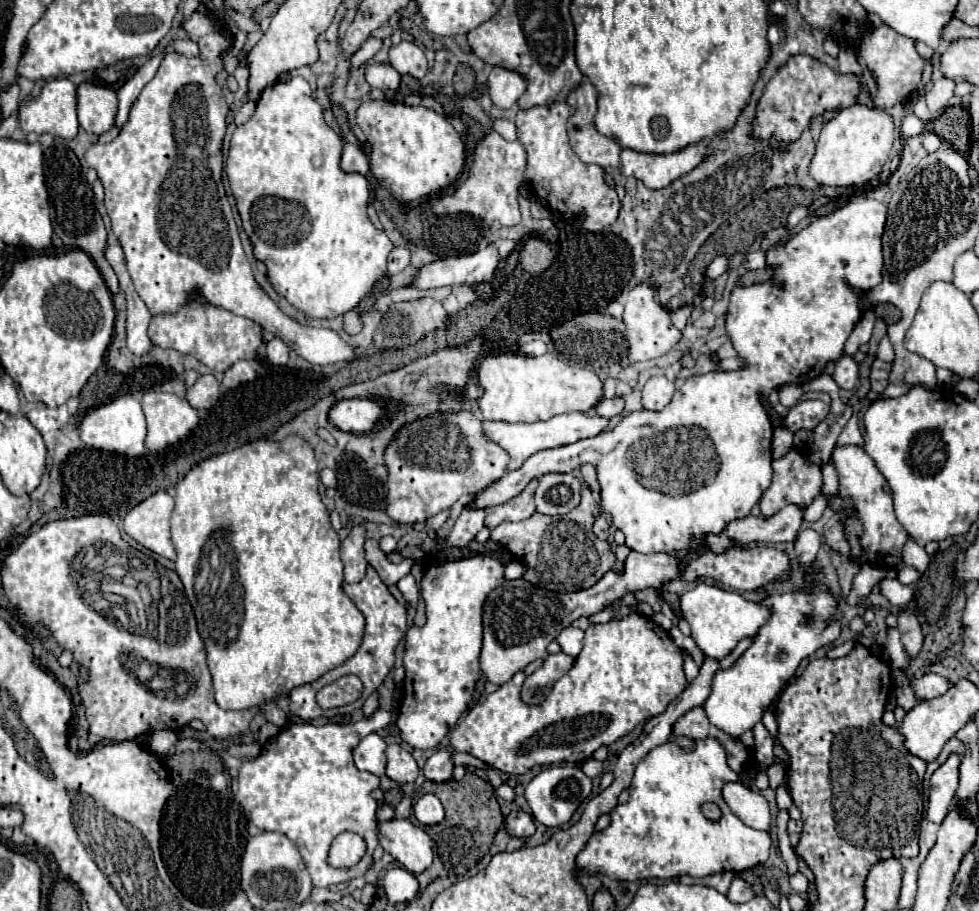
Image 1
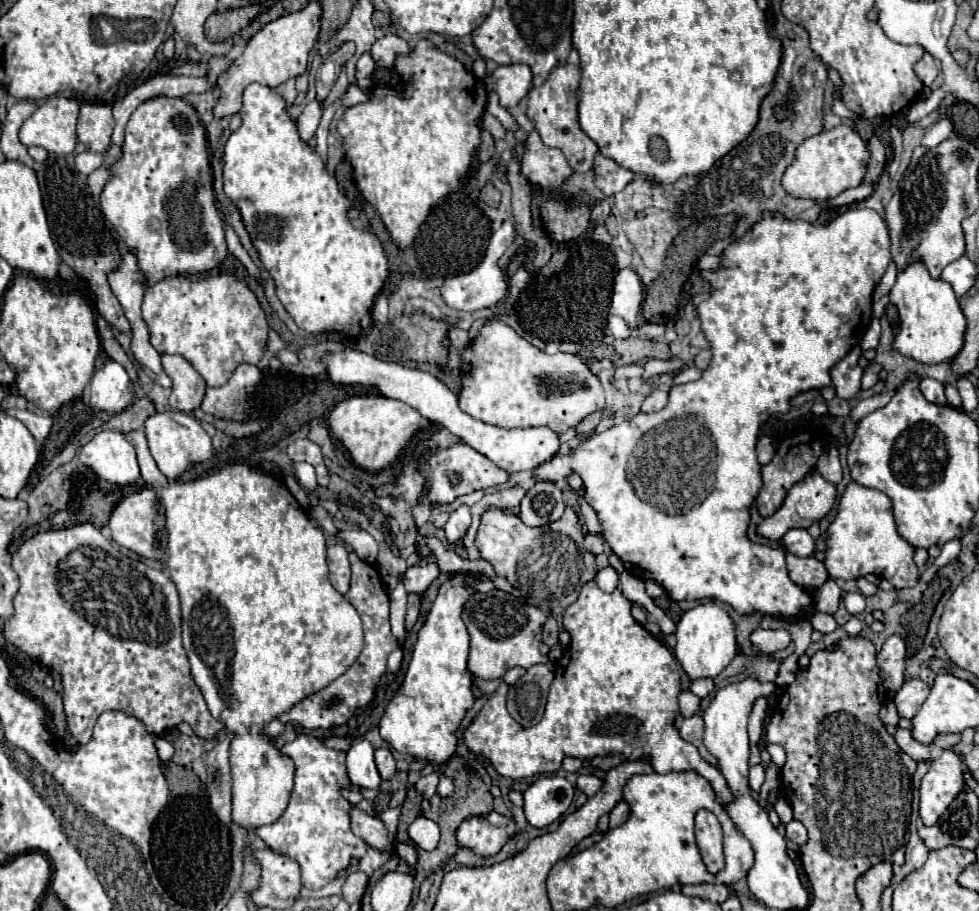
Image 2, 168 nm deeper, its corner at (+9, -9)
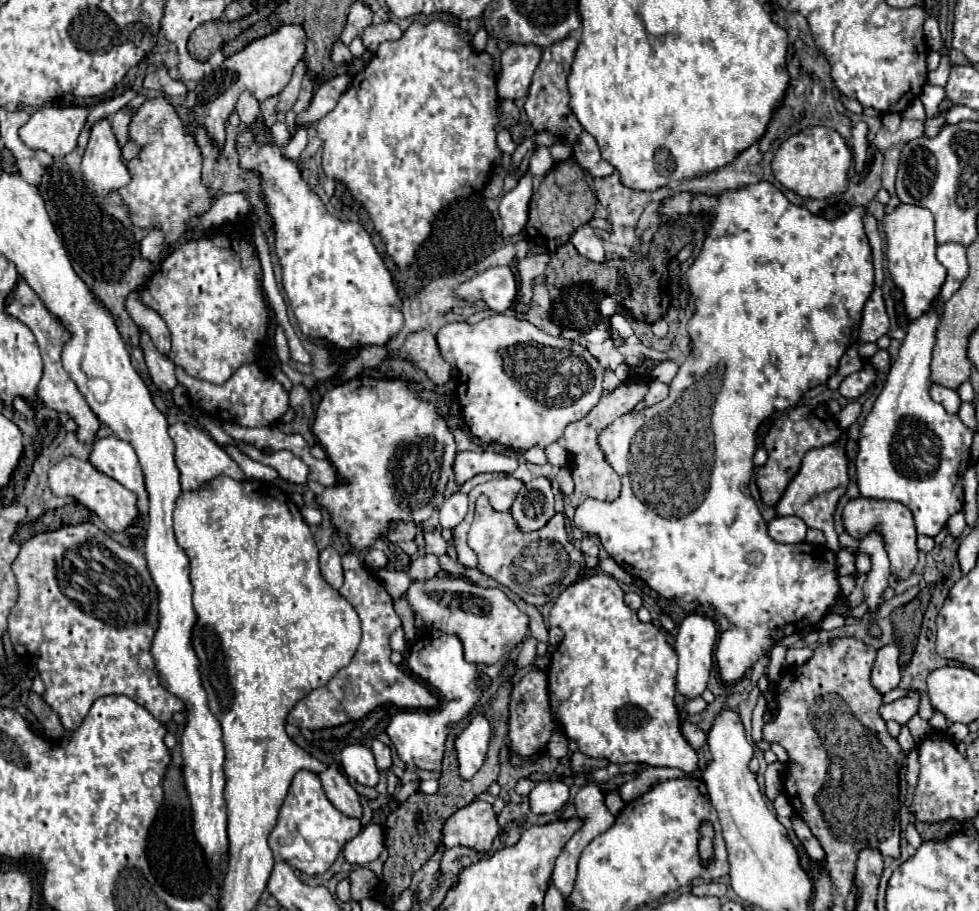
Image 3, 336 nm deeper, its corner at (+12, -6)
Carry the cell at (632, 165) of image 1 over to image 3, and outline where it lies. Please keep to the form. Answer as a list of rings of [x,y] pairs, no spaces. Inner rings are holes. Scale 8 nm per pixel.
[[[583,132],[579,136],[579,142],[573,146],[573,156],[593,178],[605,178],[615,172],[615,168],[601,158],[595,138],[587,132]]]

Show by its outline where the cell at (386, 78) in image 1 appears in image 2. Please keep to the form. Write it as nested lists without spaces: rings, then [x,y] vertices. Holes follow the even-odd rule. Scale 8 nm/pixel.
[[[364,53],[364,55],[358,59],[358,65],[356,65],[356,85],[358,85],[360,89],[364,89],[364,91],[370,89],[370,85],[372,85],[370,75],[374,73],[374,69],[376,69],[374,59],[372,59],[368,53]]]

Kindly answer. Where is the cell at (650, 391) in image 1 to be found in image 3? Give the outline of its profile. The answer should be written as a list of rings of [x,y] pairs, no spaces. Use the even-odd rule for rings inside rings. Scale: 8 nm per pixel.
[[[651,382],[651,386],[649,386],[649,392],[647,392],[647,396],[645,396],[645,406],[653,406],[653,404],[657,404],[657,402],[661,402],[661,400],[665,400],[667,398],[667,394],[669,394],[669,386],[667,384],[661,384],[661,382]]]

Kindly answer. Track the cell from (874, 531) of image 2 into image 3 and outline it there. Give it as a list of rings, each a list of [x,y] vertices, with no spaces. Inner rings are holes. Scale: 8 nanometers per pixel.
[[[853,498],[845,504],[843,508],[843,526],[845,532],[849,536],[853,536],[855,540],[861,540],[873,532],[877,532],[885,544],[889,562],[891,562],[891,574],[897,576],[897,580],[905,580],[909,578],[909,574],[913,572],[915,564],[917,564],[917,532],[915,532],[915,524],[913,524],[913,514],[909,508],[905,508],[899,502],[893,500],[875,500],[875,498]]]

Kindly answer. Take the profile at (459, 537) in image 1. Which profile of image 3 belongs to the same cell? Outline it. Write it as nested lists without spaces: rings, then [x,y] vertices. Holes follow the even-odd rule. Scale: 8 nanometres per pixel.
[[[455,492],[439,508],[441,528],[455,528],[457,524],[461,524],[465,516],[467,516],[467,494],[461,494],[461,492]]]

